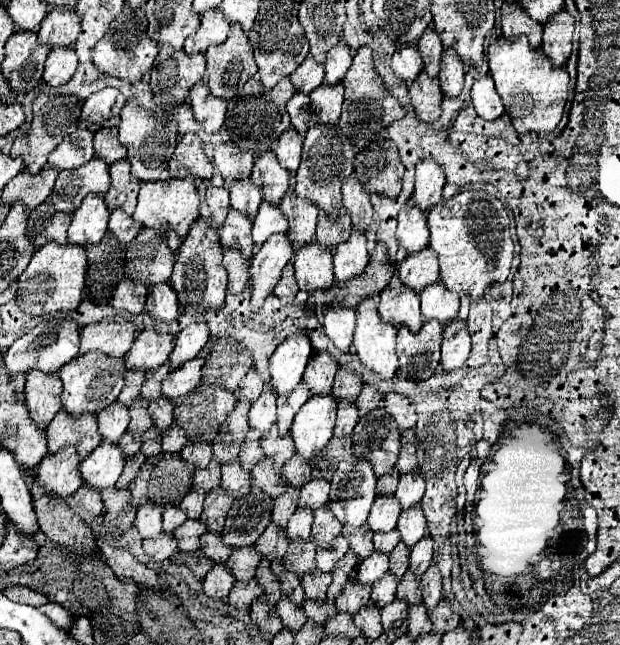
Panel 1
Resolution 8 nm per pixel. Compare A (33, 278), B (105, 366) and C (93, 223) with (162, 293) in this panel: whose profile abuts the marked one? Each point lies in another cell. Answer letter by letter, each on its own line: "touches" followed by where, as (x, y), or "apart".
A: apart
B: apart
C: apart

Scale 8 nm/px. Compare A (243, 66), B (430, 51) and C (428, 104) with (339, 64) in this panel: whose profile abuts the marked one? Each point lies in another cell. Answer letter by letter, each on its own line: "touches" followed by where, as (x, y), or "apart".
A: apart
B: apart
C: apart

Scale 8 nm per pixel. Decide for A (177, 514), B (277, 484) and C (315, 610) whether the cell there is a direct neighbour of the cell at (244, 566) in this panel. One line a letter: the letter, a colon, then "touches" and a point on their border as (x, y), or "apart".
A: apart
B: apart
C: apart

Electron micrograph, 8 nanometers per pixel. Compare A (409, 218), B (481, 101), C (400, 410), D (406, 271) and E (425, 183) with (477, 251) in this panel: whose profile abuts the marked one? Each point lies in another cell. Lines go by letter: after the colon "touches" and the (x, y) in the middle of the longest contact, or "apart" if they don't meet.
A: touches (428, 230)
B: apart
C: apart
D: touches (437, 261)
E: touches (432, 207)

